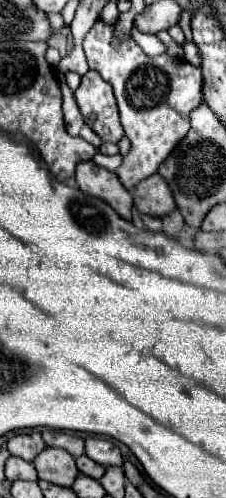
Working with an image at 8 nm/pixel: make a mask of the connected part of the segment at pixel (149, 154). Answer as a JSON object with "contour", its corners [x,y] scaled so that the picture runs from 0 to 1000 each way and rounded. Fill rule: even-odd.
{"contour":[[[425,44],[398,56],[398,64],[381,68],[381,76],[372,76],[372,104],[381,104],[381,116],[389,116],[398,141],[442,145],[442,153],[469,165],[487,165],[496,177],[504,177],[504,193],[522,201],[522,221],[531,221],[531,241],[540,241],[558,273],[584,285],[584,297],[549,313],[549,321],[540,321],[531,337],[513,341],[513,349],[522,349],[531,365],[566,382],[584,382],[619,361],[681,349],[699,341],[699,333],[796,289],[796,281],[832,269],[832,261],[841,261],[841,225],[894,209],[894,197],[885,197],[885,137],[850,133],[823,120],[752,116],[743,108],[664,116],[619,100],[619,92],[593,80],[540,84],[531,96],[496,96],[487,80],[496,80],[496,56],[451,52],[451,44]]]}

